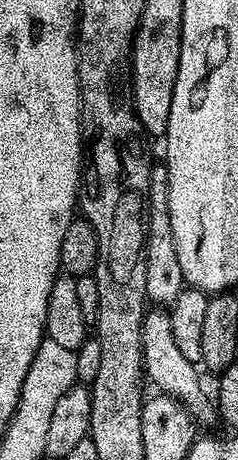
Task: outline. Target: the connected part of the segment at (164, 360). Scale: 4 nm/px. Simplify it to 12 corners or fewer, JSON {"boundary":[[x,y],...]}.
{"boundary":[[169,312],[142,315],[142,367],[157,392],[215,420],[199,366],[176,347]]}

